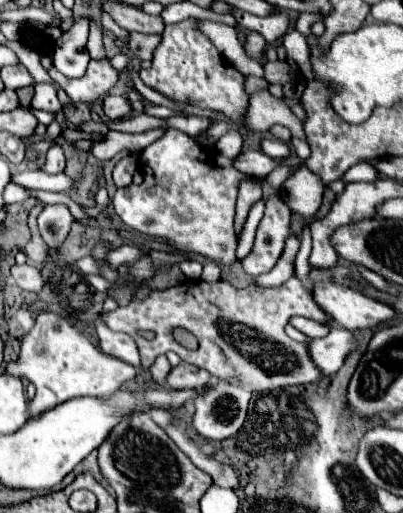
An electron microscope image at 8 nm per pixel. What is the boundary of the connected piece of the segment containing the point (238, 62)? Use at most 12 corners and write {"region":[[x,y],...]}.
{"region":[[200,20],[199,28],[244,76],[264,78],[257,60],[246,56],[235,28]]}

